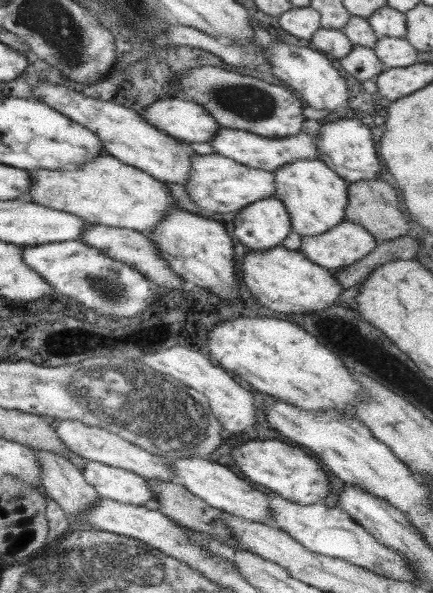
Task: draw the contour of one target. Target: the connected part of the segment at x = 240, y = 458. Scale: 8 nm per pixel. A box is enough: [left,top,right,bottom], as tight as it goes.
[232,439,330,505]

